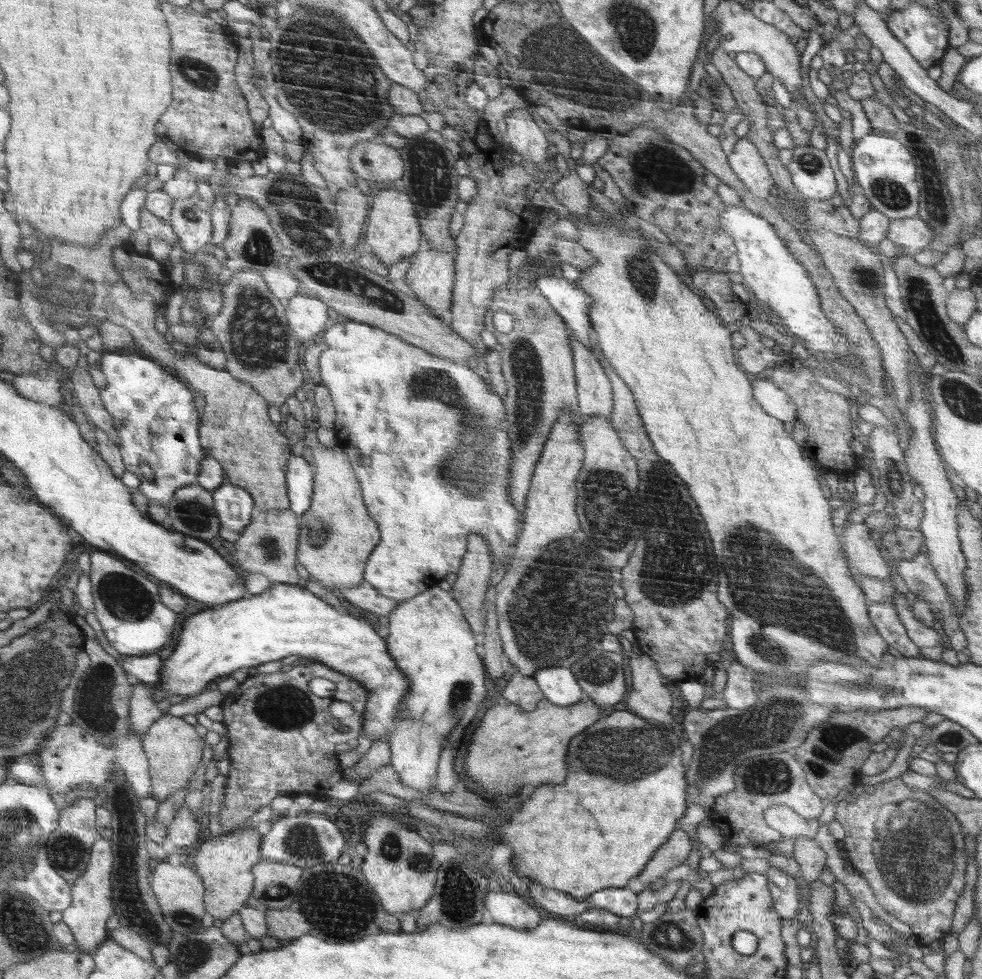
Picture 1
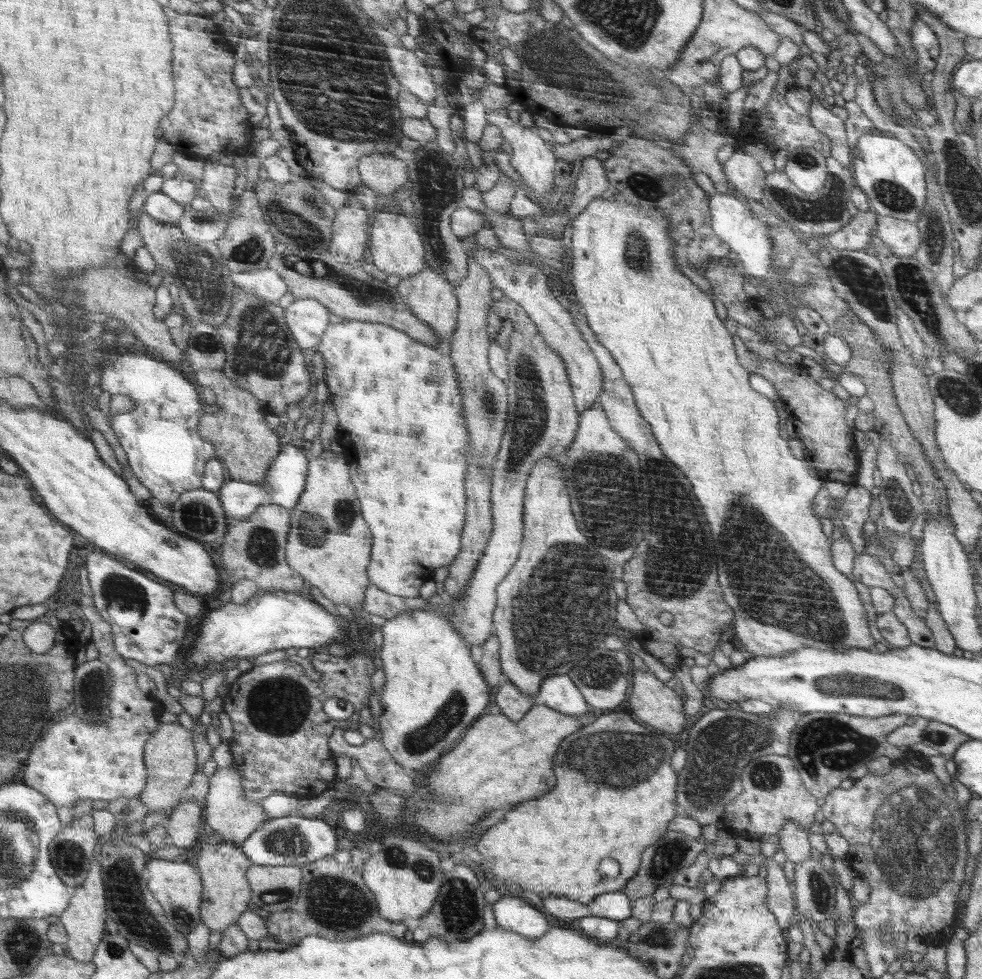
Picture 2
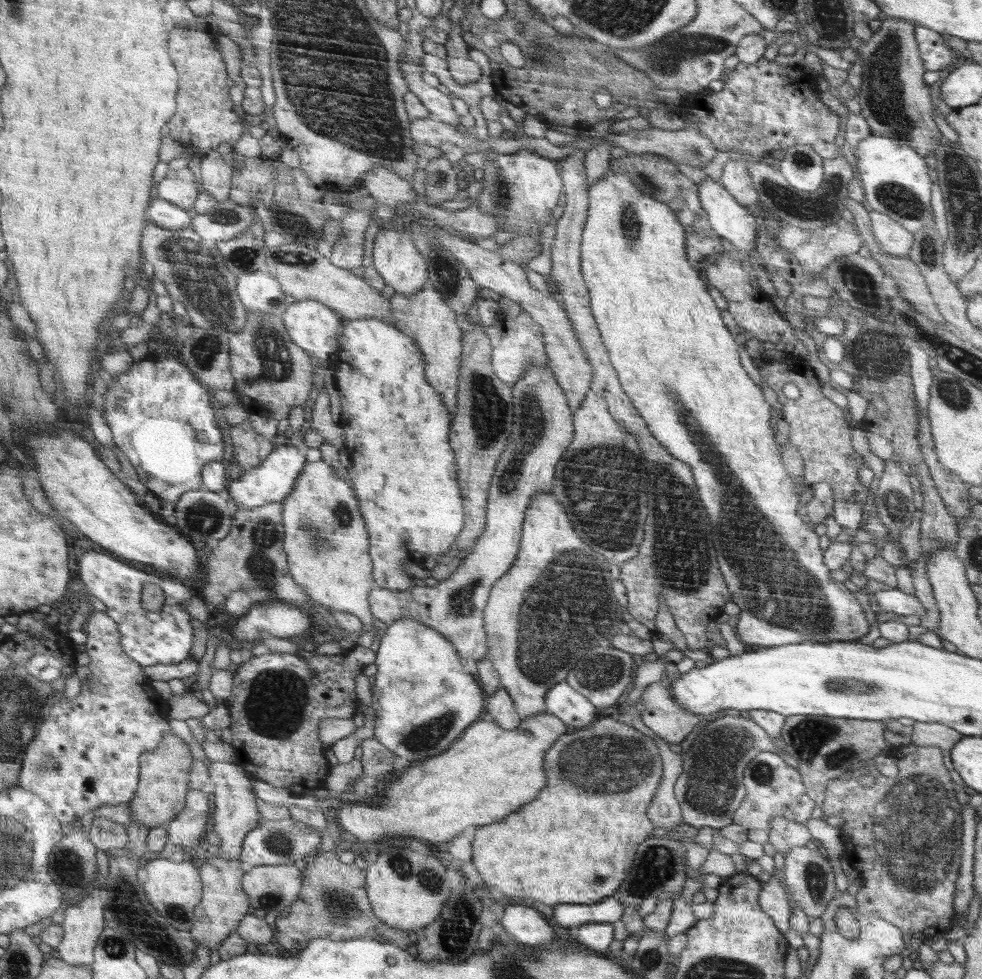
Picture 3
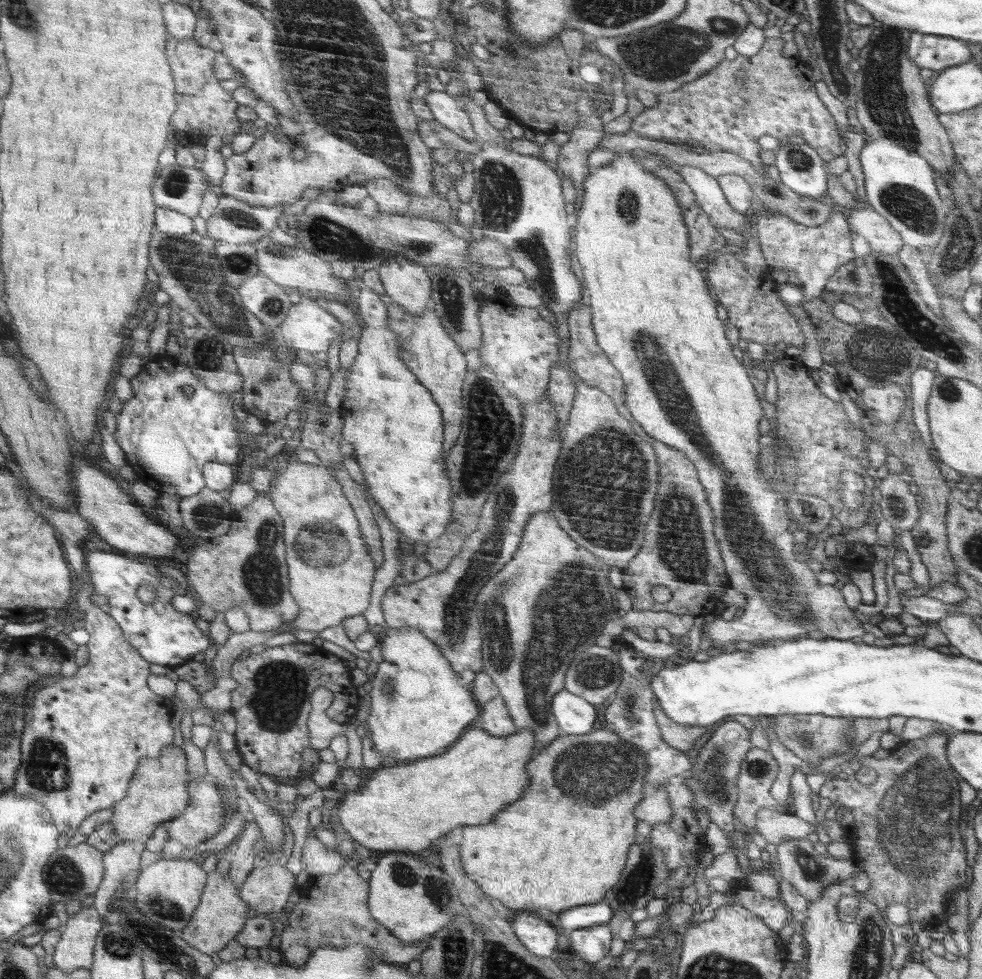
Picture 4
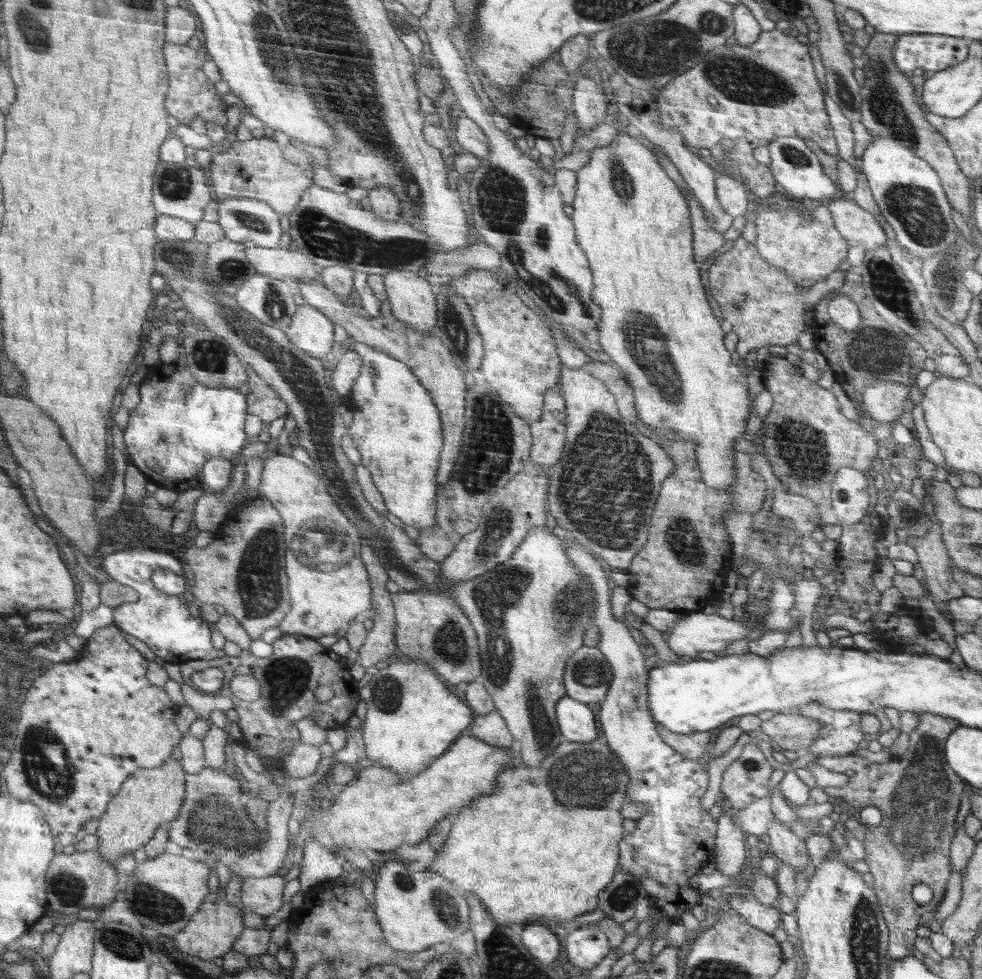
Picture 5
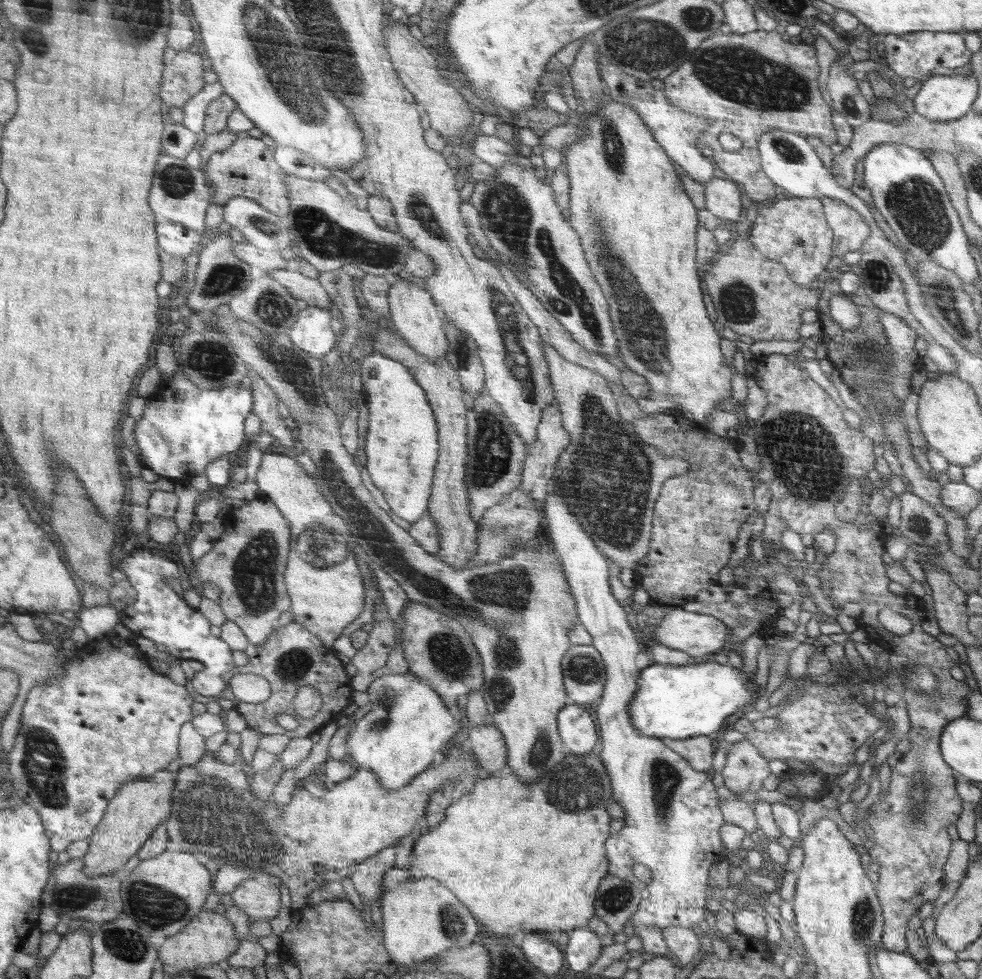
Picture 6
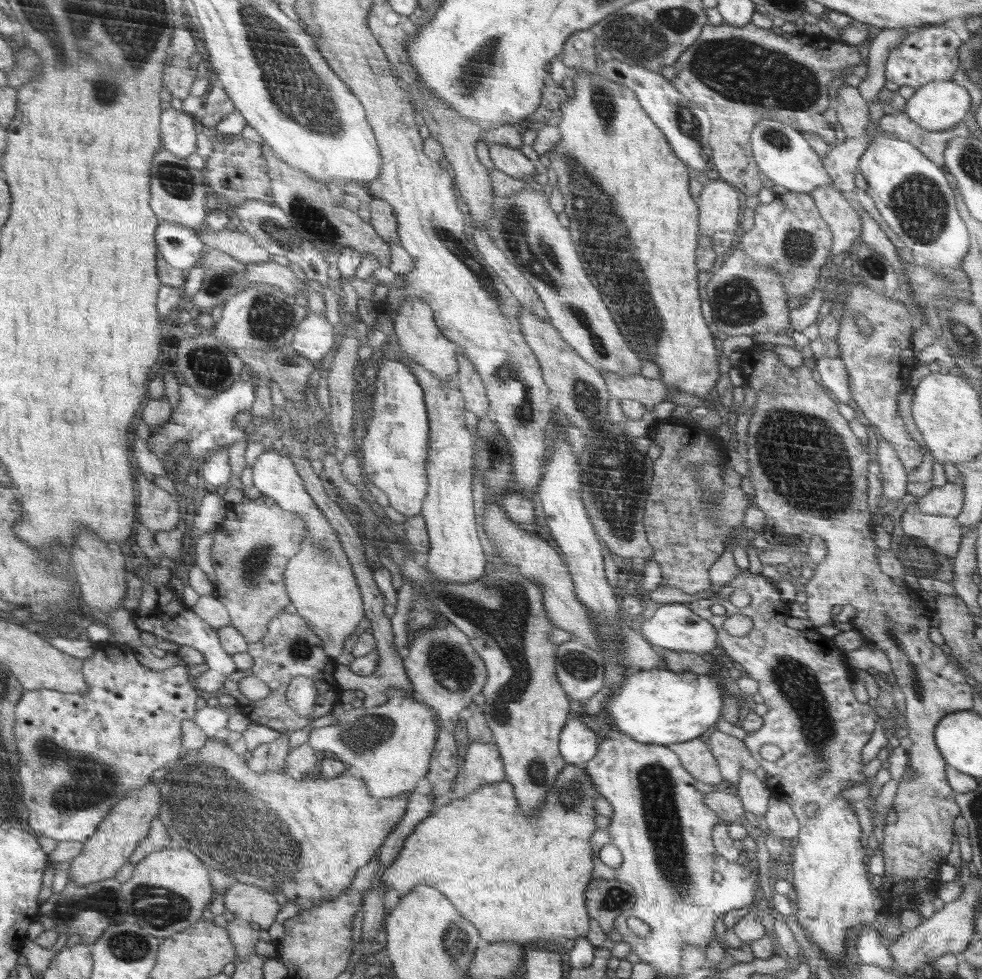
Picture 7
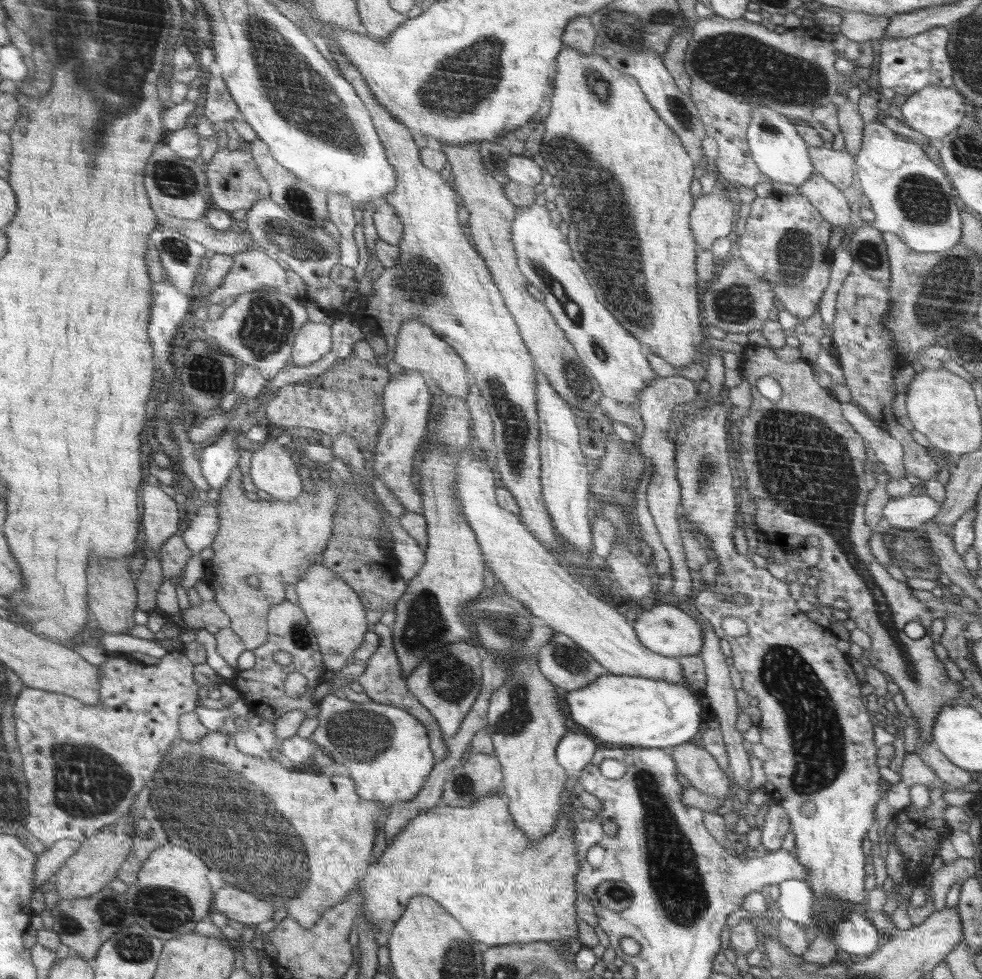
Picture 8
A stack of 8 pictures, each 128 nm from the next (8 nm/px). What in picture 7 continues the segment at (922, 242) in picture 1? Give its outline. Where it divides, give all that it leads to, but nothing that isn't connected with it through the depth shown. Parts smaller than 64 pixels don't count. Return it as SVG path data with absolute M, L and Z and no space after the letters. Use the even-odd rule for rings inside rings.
M821 186L810 195L815 199L819 213L827 225L835 231L835 244L832 254L842 254L861 236L861 218L856 209L848 203L847 194L832 186Z

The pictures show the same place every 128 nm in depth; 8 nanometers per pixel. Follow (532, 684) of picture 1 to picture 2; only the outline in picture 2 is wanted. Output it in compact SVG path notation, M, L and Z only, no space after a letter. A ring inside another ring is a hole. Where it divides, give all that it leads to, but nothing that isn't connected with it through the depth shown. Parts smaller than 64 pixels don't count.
M507 681L496 694L496 704L502 714L518 722L536 705L537 695L525 695L513 682Z

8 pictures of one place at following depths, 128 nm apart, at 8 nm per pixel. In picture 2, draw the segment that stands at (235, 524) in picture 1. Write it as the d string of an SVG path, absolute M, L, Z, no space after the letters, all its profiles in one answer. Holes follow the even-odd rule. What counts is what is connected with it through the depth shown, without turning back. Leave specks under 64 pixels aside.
M282 444L278 456L268 467L268 473L263 480L263 484L230 479L224 485L224 488L218 492L230 521L237 523L246 520L262 504L282 505L289 510L295 508L299 504L301 495L305 492L308 466L310 466L310 459L304 450L292 444Z

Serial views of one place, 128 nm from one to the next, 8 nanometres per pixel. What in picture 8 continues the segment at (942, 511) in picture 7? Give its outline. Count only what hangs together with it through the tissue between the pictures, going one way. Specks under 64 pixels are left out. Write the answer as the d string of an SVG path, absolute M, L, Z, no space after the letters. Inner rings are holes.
M927 494L895 498L889 500L884 507L883 517L888 520L894 531L917 530L940 512L942 503Z

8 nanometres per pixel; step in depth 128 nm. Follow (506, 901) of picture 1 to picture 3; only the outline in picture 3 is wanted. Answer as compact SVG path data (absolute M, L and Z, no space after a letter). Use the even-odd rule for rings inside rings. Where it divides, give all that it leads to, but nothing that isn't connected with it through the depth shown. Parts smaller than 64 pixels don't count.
M506 906L499 926L526 947L538 948L554 940L554 930L542 918L542 913L528 906Z

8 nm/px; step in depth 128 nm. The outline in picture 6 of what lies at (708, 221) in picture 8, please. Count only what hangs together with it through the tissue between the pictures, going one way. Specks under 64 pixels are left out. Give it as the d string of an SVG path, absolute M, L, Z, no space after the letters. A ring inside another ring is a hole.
M716 177L705 187L705 209L721 218L723 224L732 226L741 218L745 210L742 205L741 188L733 180Z

